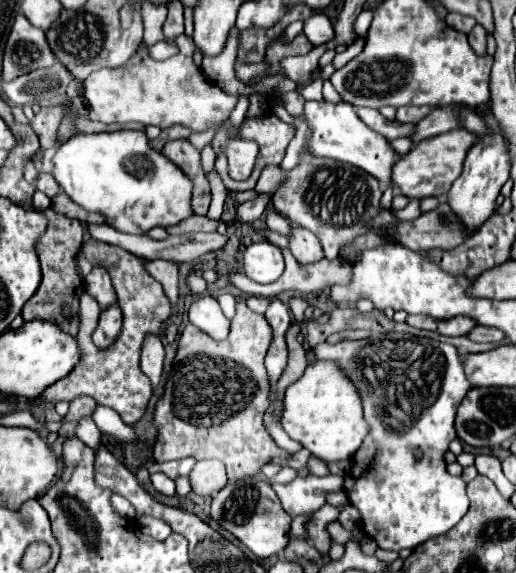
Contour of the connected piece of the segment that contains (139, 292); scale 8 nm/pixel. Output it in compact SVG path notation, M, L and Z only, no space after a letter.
M88 238L88 240L82 242L80 254L84 254L92 262L92 266L100 264L108 270L112 286L118 294L118 306L124 314L124 328L122 328L118 340L106 350L96 348L94 342L90 342L88 336L78 334L78 342L80 342L80 350L82 350L80 362L74 366L74 370L68 376L64 376L62 380L58 380L50 388L46 388L40 398L56 404L58 400L70 402L72 398L76 398L80 394L88 394L96 400L96 404L102 404L102 406L108 406L108 408L116 410L120 414L122 422L132 426L144 416L146 406L148 406L150 396L152 396L150 380L140 370L142 340L148 332L162 334L164 324L170 318L170 300L166 298L166 294L162 290L162 284L156 282L144 270L144 264L142 264L144 258L140 258L136 254L130 254L130 252L118 248L118 246L110 246L110 244L104 244L104 242L94 242L94 238Z

